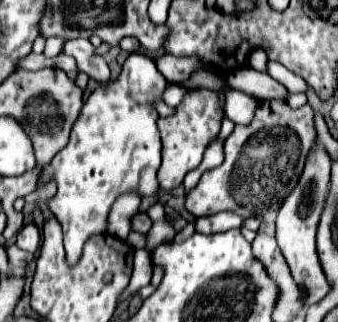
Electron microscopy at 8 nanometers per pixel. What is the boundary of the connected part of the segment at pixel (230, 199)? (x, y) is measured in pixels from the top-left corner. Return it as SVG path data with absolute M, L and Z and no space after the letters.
M283 100L261 102L253 122L249 126L235 126L231 136L225 140L225 162L203 172L197 186L187 192L185 208L195 218L223 210L237 212L241 218L263 218L297 186L305 158L315 142L317 130L309 104L293 110Z

